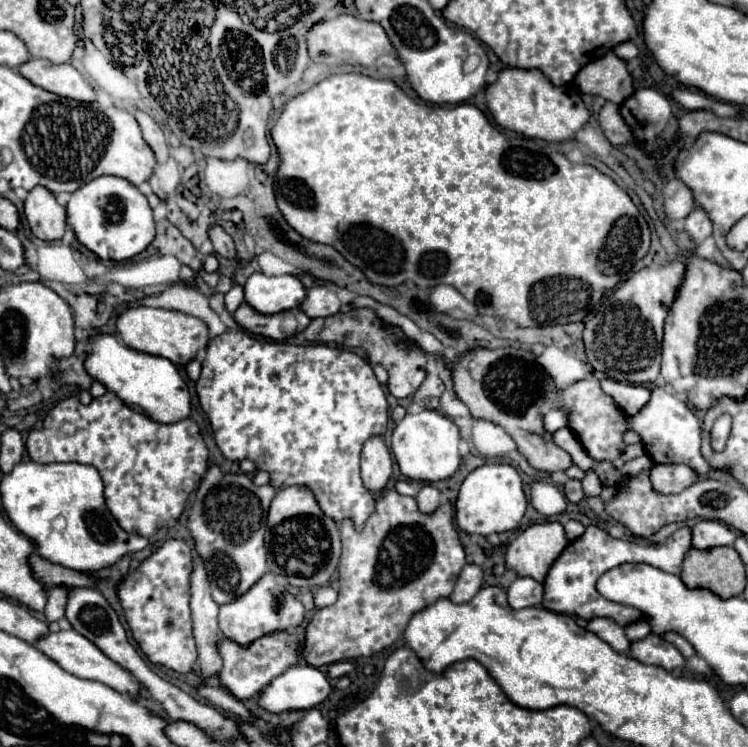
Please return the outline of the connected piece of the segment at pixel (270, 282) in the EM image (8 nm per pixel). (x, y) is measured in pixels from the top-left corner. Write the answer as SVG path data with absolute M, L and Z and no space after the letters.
M253 273L245 283L245 301L263 315L295 309L305 297L307 291L303 283L293 275L269 277L263 273Z

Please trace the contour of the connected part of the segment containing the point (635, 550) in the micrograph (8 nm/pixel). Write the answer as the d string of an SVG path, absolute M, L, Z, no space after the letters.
M589 525L581 537L571 541L565 551L557 557L557 561L551 565L547 577L545 577L545 597L543 597L543 607L555 613L563 615L577 615L583 619L595 619L595 617L609 617L621 627L631 625L643 617L643 613L635 607L623 607L619 603L607 601L603 595L597 593L595 583L597 579L623 563L647 563L651 567L657 567L661 571L679 575L681 573L681 563L685 553L691 549L691 527L681 527L677 529L671 537L665 541L655 544L642 544L638 541L629 541L611 537L607 531L603 531L597 525Z

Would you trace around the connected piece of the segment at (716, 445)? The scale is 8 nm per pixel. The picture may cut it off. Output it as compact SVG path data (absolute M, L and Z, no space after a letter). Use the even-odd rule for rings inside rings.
M726 413L723 415L718 417L711 430L711 444L716 452L720 452L725 448L731 431L732 418ZM723 415L724 417L727 416L730 421L721 422Z

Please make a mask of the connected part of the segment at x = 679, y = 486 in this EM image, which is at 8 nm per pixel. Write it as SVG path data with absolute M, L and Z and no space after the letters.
M653 465L651 483L659 493L679 493L699 479L697 471L687 465Z

